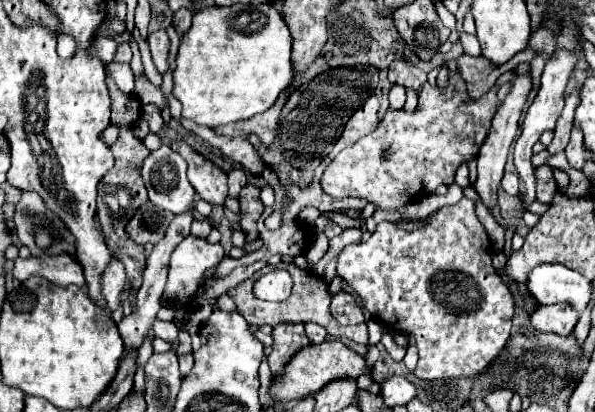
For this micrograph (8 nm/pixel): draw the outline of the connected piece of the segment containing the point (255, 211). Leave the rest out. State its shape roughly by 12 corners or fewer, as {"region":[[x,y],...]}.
{"region":[[243,187],[241,229],[245,245],[259,241],[257,219],[265,205],[259,199],[261,189]]}

